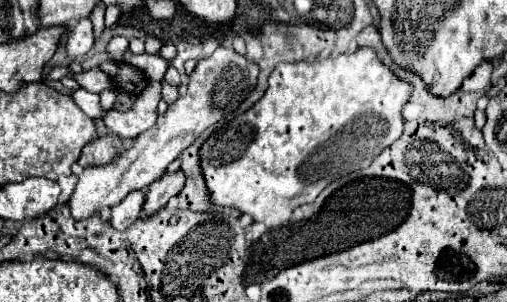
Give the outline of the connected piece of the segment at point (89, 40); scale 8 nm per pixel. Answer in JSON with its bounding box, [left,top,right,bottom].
[66,20,94,56]

